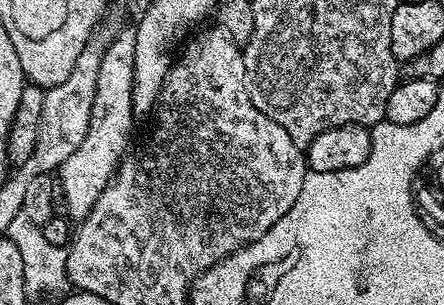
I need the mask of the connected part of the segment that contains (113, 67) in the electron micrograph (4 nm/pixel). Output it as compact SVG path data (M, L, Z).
M128 26L116 38L114 36L109 41L98 72L86 140L58 171L62 200L63 203L64 200L66 202L69 210L67 213L71 219L79 220L89 214L90 208L105 190L106 184L116 173L127 151L128 133L131 132L132 121L136 118L132 104L135 44L137 44L137 34L135 27L132 26Z

